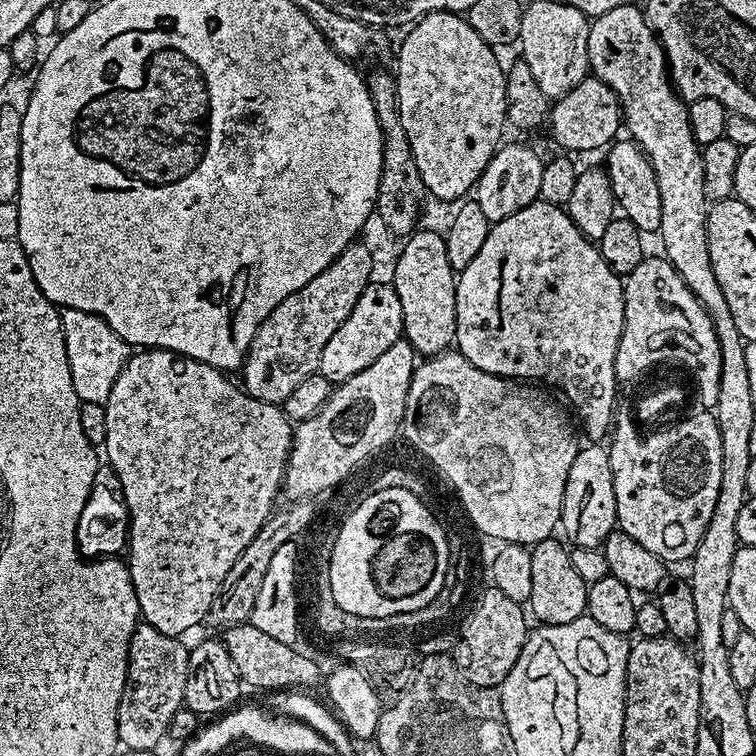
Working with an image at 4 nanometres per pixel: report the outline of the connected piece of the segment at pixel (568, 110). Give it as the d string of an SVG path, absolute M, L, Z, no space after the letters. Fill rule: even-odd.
M591 74L584 77L574 90L559 97L550 108L550 128L552 136L561 144L568 154L576 152L592 152L595 148L607 149L621 135L622 113L620 100L606 82ZM620 132L620 133L619 133Z

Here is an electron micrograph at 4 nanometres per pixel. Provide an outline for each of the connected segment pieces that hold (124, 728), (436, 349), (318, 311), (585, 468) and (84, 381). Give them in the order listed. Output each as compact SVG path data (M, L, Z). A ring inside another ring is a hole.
M143 622L137 624L134 630L128 647L126 686L122 690L122 702L118 702L118 738L129 753L134 750L146 750L151 753L163 740L165 742L174 714L184 707L190 651L189 645L184 645L184 642L179 636L167 636L162 634L162 630L154 630L154 626Z
M417 230L403 244L404 249L390 277L390 283L398 294L398 302L402 302L403 339L410 341L413 350L421 357L438 356L441 352L449 351L456 338L458 276L452 271L450 258L446 258L446 242L439 231Z
M360 243L349 244L346 250L342 250L342 254L338 254L334 264L322 270L318 278L310 278L310 282L306 282L302 290L278 302L278 306L274 306L271 314L258 326L248 347L246 363L242 369L244 375L242 387L245 392L249 392L251 396L262 402L283 405L284 400L290 398L290 394L294 394L294 390L298 390L298 386L302 386L306 378L319 373L322 350L326 347L326 342L330 342L334 330L338 330L338 326L342 326L342 322L350 318L350 310L354 310L354 302L362 298L362 290L366 290L366 286L373 279L372 252L366 245Z
M592 442L587 446L589 448L581 447L577 451L574 466L570 466L559 527L562 532L564 528L565 534L568 535L569 545L577 548L600 548L606 542L608 535L618 528L614 482L607 447L600 442Z
M65 308L61 311L62 334L66 342L66 358L70 362L70 378L74 378L74 394L78 394L81 405L103 406L110 398L110 389L118 382L118 374L126 366L130 346L98 314L86 314L86 310Z

